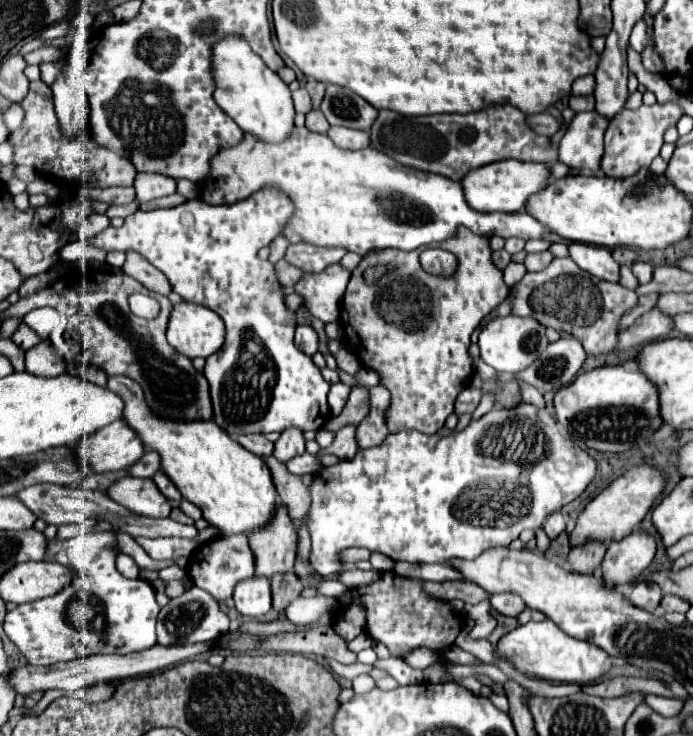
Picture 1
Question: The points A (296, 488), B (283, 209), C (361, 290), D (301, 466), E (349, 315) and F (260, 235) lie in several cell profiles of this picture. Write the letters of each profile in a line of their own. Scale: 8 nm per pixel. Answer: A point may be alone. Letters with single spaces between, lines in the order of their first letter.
A
B F
C E
D

